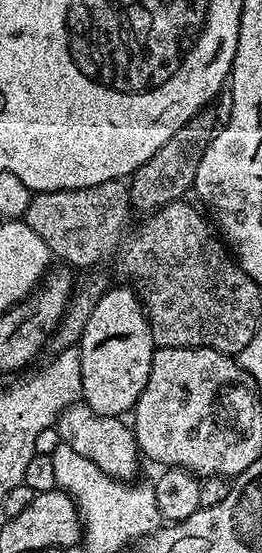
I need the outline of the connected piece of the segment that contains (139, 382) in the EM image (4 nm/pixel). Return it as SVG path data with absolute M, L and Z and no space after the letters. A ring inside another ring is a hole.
M110 287L100 293L95 303L88 309L83 321L79 351L81 354L81 400L96 415L124 417L132 413L133 407L139 402L139 394L143 394L143 386L147 386L147 378L151 374L151 362L155 345L151 326L145 317L145 309L132 287Z

